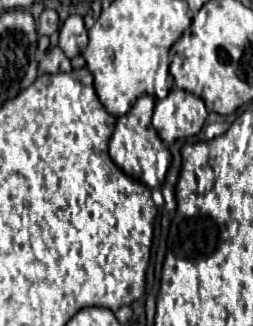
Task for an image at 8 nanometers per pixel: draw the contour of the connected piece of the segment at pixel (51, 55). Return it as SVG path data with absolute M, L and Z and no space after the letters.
M58 45L50 47L44 61L40 63L40 73L60 73L60 71L70 71L70 69L72 69L70 59L64 55L64 51Z

